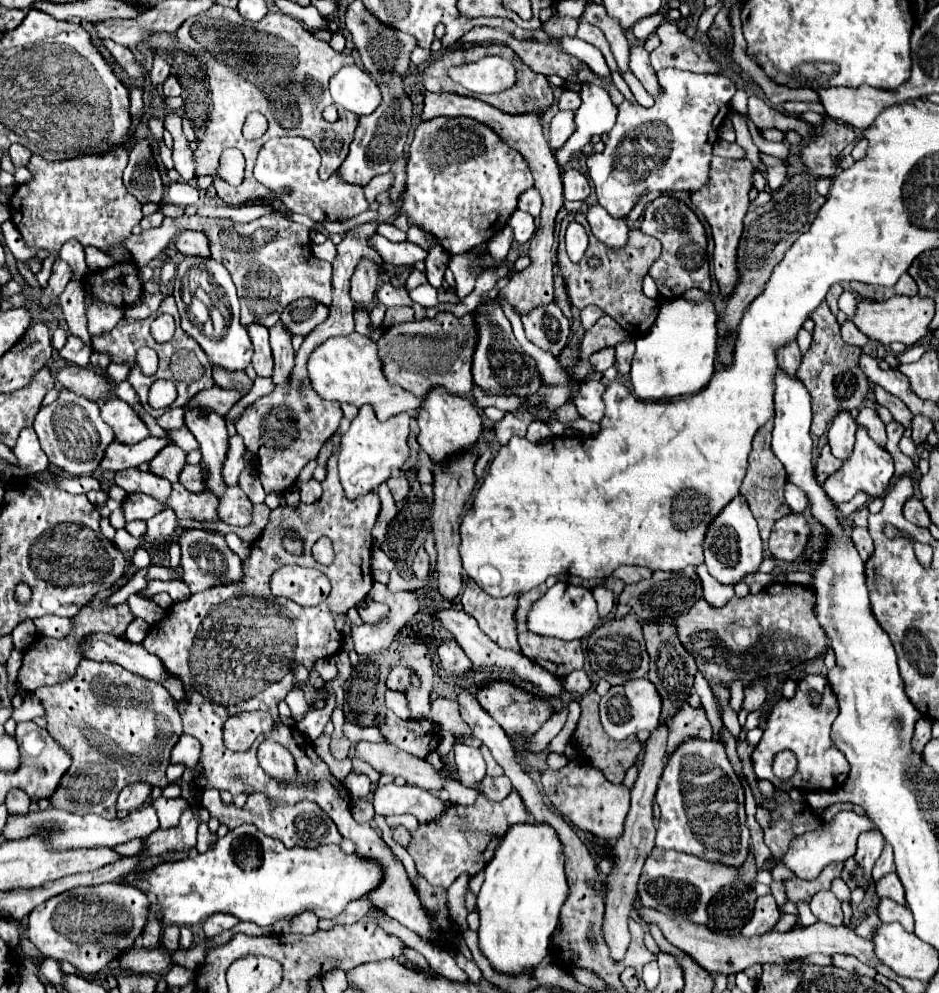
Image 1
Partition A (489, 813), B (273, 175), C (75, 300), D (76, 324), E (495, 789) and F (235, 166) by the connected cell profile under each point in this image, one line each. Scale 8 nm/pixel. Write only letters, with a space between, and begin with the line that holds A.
A
B
C D
E
F

